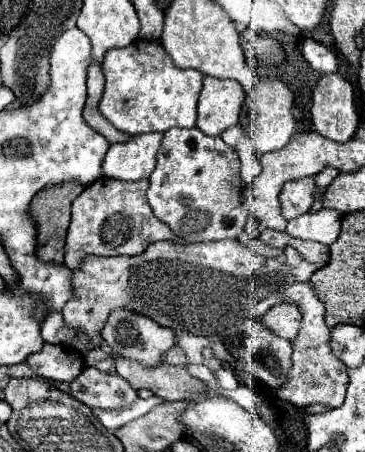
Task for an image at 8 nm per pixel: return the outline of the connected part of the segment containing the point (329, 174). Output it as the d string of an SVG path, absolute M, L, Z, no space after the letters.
M326 166L326 168L316 176L316 186L328 186L328 184L338 176L338 174L340 174L340 170Z

